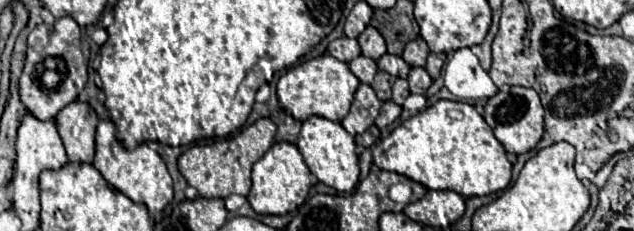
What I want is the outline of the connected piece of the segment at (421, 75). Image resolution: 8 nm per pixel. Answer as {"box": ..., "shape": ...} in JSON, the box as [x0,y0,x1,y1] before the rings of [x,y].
{"box":[407,67,433,95],"shape":[[[413,67],[407,81],[409,81],[409,91],[419,93],[419,95],[425,95],[429,85],[433,83],[433,79],[427,75],[427,71],[423,67]]]}

